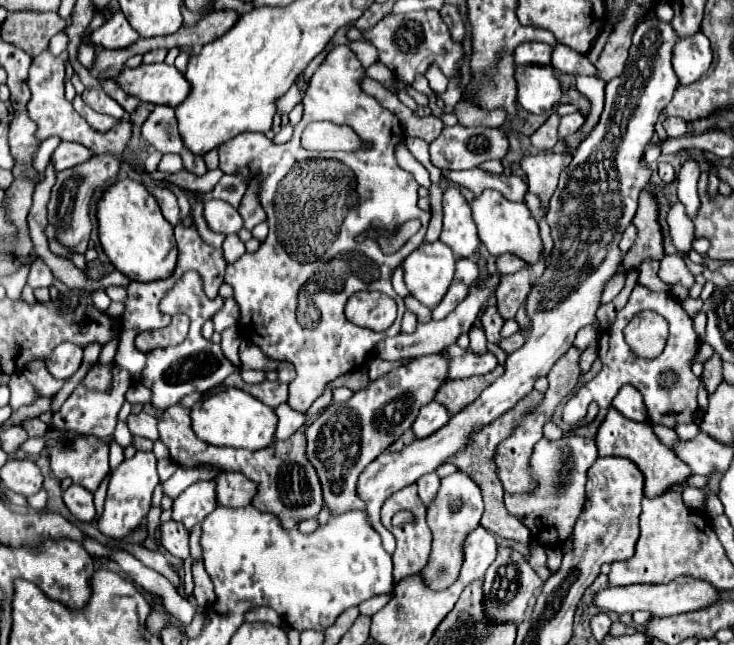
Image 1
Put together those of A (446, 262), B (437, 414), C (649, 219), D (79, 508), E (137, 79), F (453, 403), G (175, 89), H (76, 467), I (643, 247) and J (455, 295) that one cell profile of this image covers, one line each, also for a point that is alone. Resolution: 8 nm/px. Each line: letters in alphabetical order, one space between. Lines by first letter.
A
B
C I
D
E G
F
H
J

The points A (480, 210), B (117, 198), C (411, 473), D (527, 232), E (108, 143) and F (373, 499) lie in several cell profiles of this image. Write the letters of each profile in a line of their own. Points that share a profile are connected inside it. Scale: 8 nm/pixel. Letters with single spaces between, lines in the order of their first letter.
A D
B
C F
E

